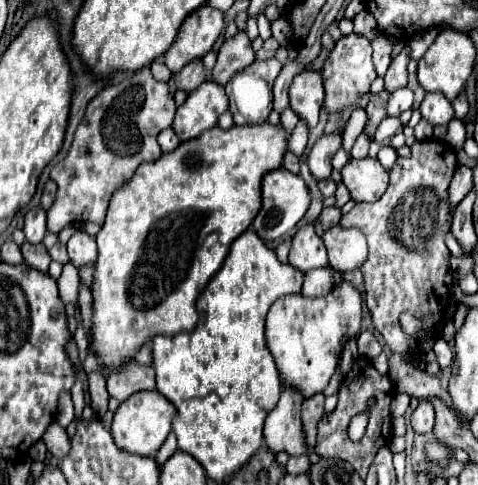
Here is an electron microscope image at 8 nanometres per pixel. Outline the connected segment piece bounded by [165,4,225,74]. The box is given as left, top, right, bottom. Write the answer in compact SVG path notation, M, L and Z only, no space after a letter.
M209 4L197 8L181 24L175 42L165 52L165 66L175 74L195 58L203 58L223 32L223 12Z

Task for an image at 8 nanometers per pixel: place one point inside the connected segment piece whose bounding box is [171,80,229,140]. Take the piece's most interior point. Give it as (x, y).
(204, 105)

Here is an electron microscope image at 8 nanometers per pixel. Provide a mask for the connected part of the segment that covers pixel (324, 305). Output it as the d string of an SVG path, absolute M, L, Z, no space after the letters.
M343 282L323 298L308 298L293 294L279 298L265 322L267 348L275 358L279 376L287 388L297 388L309 398L323 392L337 368L341 338L345 332L355 336L361 324L361 294L353 284Z

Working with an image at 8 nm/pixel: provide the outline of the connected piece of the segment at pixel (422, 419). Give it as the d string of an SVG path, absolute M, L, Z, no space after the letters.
M421 400L417 404L417 408L411 414L411 426L417 434L431 434L433 432L433 424L435 424L435 412L433 412L433 404L427 400Z

